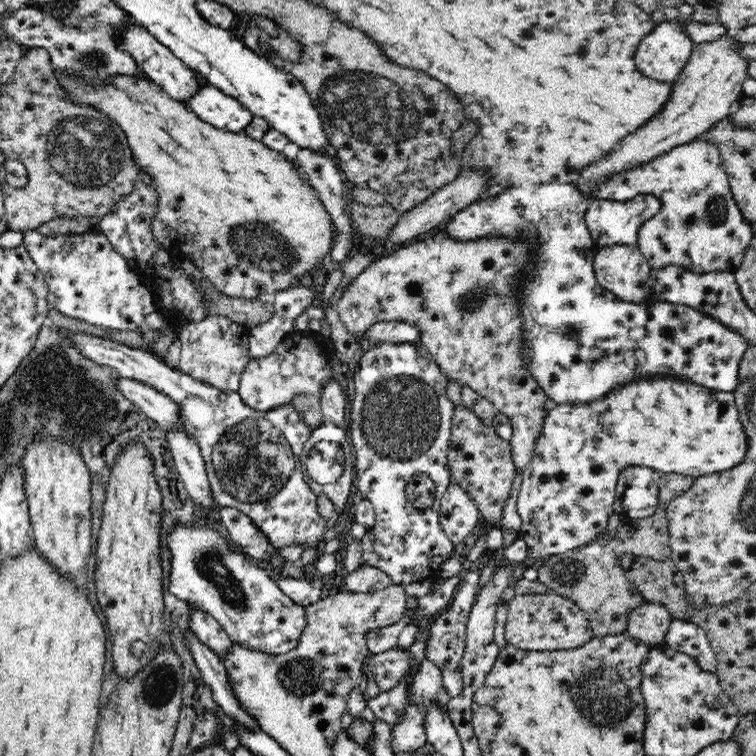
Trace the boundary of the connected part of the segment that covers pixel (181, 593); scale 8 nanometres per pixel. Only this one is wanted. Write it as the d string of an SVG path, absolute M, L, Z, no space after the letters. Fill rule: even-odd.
M194 523L176 524L168 536L168 549L170 549L170 576L167 582L170 592L216 619L230 640L268 654L284 654L296 648L306 626L305 606L296 604L284 594L278 583L268 577L266 571L253 566L250 559L242 553L232 550L218 531L205 525L197 527Z

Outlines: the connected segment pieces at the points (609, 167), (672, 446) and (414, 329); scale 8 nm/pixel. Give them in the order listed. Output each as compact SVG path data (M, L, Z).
M728 31L712 41L694 44L688 62L672 86L672 106L668 106L668 114L664 114L660 122L652 122L648 130L640 130L636 138L628 138L628 142L624 142L624 150L620 150L620 154L612 154L608 162L594 162L596 170L592 170L588 178L578 178L574 185L578 185L586 197L594 199L597 184L608 178L608 174L651 161L672 147L688 143L688 138L692 138L692 134L700 134L704 126L715 125L720 118L728 116L741 97L743 82L748 78L749 60L740 53L742 45Z
M657 377L657 379L641 379L630 382L627 386L616 388L597 403L582 404L579 406L570 404L552 404L548 416L544 419L541 426L540 436L536 439L533 448L533 457L529 460L528 466L523 472L523 484L520 494L516 500L517 511L521 516L521 529L518 536L524 539L528 545L528 557L540 558L552 556L553 554L562 554L564 551L580 548L588 544L593 538L596 538L604 530L607 530L608 520L612 516L613 504L615 501L615 489L617 486L620 472L627 466L647 466L657 472L675 473L684 477L693 477L695 480L699 477L706 477L715 473L723 473L740 465L744 461L744 456L748 453L748 436L744 432L744 426L740 421L739 410L736 407L733 392L719 392L719 390L710 390L700 385L692 385L682 379L672 379L672 377Z
M380 321L370 330L364 332L361 341L368 339L370 344L376 342L416 343L420 341L420 326L410 321Z

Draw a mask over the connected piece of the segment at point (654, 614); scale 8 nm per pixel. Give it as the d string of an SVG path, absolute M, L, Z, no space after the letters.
M645 599L641 606L631 611L626 633L648 646L660 645L665 640L668 625L672 624L669 612L660 604L649 604Z

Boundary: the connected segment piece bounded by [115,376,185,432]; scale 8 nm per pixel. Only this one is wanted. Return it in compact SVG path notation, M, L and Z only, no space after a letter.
M122 376L115 380L115 386L122 391L122 394L130 398L140 411L148 414L148 418L160 424L164 432L170 430L185 432L184 423L180 419L179 407L167 394L158 392L143 382L132 381Z

